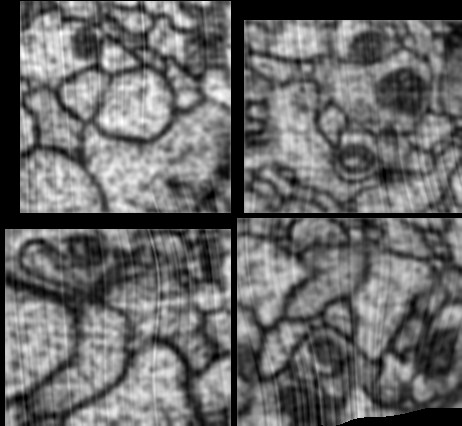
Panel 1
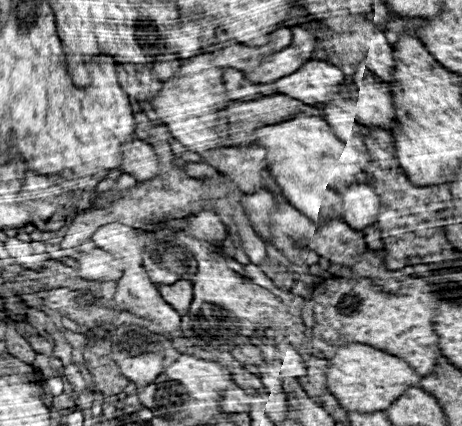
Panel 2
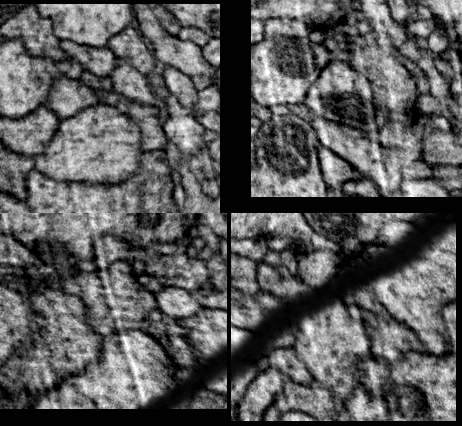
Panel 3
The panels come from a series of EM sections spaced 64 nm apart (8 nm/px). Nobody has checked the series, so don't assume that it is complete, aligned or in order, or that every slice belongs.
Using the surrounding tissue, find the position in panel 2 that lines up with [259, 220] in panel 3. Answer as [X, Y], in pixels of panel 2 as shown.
[242, 289]

